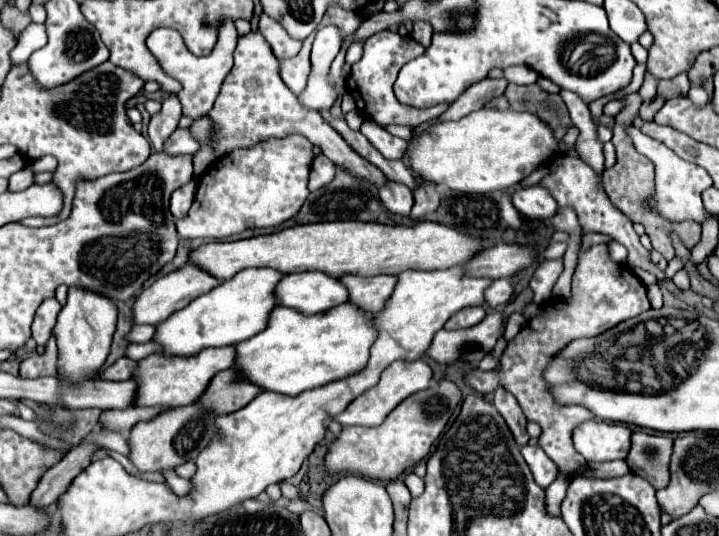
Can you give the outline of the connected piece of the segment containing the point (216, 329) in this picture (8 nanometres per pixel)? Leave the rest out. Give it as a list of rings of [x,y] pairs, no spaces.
[[[242,269],[232,279],[222,281],[178,313],[172,313],[166,321],[158,323],[152,341],[160,345],[162,353],[168,357],[194,357],[208,347],[238,345],[266,327],[266,319],[276,305],[274,285],[278,279],[282,279],[282,273],[274,269]]]

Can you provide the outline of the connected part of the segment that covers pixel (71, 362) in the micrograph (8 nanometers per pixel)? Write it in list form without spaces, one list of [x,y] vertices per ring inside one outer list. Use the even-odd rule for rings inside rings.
[[[76,285],[68,289],[68,301],[58,313],[58,321],[54,327],[58,353],[60,353],[58,377],[70,381],[84,381],[100,371],[110,351],[116,317],[118,317],[118,307],[114,299],[108,299],[96,291],[88,291]]]

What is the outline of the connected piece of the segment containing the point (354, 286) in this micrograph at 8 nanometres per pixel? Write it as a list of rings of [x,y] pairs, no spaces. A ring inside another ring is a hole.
[[[344,275],[340,277],[340,283],[350,293],[348,301],[372,315],[384,307],[386,297],[390,297],[390,293],[394,291],[396,277],[392,275],[376,275],[376,277]]]

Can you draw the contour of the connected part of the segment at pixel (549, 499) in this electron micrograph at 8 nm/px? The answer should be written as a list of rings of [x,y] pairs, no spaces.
[[[560,473],[558,479],[550,487],[546,487],[546,505],[548,505],[550,515],[560,515],[560,503],[562,503],[562,499],[566,495],[568,483],[570,483],[570,477]]]

